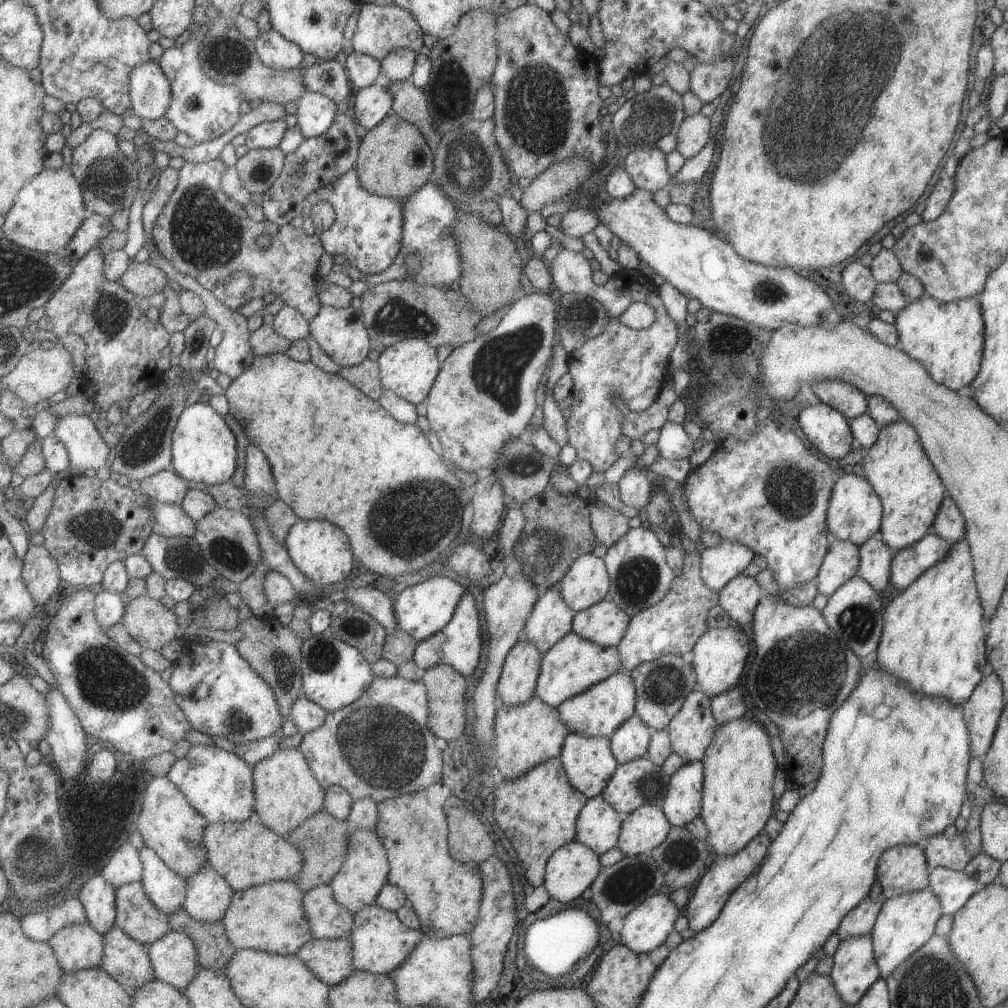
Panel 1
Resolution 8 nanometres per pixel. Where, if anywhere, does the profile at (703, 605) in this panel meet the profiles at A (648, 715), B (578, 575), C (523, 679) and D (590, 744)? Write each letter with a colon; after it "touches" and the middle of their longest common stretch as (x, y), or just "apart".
A: touches (654, 659)
B: apart
C: apart
D: apart

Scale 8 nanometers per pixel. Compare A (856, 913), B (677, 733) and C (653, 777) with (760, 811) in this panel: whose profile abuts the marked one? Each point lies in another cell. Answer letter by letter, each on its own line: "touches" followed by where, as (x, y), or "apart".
A: apart
B: touches (708, 743)
C: apart

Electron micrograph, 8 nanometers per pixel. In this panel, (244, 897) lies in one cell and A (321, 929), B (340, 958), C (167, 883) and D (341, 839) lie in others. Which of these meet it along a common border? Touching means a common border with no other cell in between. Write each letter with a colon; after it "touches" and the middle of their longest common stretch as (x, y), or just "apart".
A: touches (307, 916)
B: touches (304, 945)
C: apart
D: touches (300, 886)

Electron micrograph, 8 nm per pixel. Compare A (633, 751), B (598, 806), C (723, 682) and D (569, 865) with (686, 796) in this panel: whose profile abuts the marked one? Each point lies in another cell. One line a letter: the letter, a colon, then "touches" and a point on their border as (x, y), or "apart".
A: apart
B: apart
C: apart
D: apart

